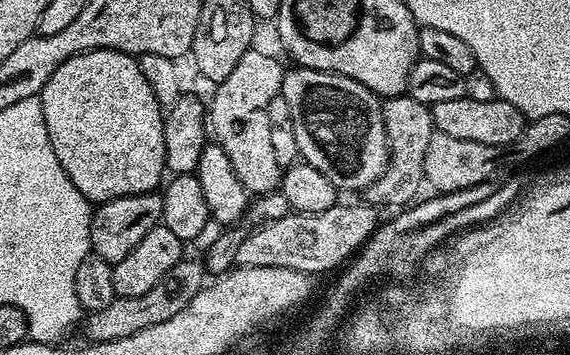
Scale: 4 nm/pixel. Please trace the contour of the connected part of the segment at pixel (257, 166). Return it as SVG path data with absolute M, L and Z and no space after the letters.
M251 48L240 56L236 68L223 82L217 83L214 99L208 102L208 126L213 141L232 160L232 169L240 176L247 195L261 196L277 191L282 184L283 163L278 163L278 150L274 147L274 130L270 127L270 101L282 92L281 66L270 54Z

